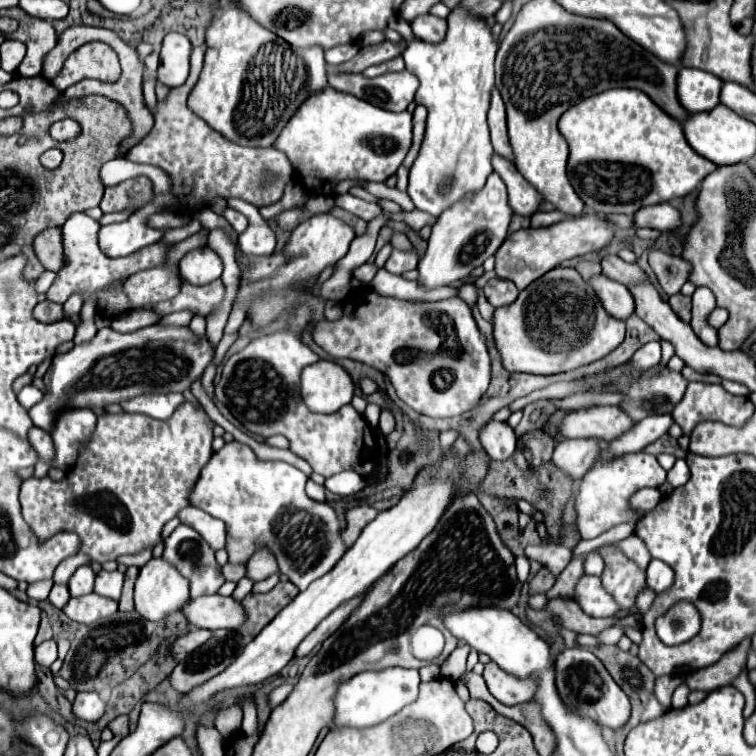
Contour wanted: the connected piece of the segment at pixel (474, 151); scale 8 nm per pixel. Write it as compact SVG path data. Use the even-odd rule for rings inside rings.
M459 7L451 11L447 35L439 43L413 39L409 23L399 15L389 19L389 27L409 39L409 47L403 53L405 67L421 81L415 93L415 103L427 107L429 111L421 151L409 171L407 193L417 209L439 217L461 197L481 189L489 173L493 173L493 147L489 141L487 111L491 89L495 83L493 61L497 43L493 41L491 29L485 25L485 19L469 17ZM449 177L451 185L447 187L445 181Z

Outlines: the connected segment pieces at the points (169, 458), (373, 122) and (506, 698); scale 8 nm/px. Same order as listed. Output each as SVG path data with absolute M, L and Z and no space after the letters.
M189 401L181 403L181 407L177 407L177 411L165 421L149 419L139 413L103 413L97 417L93 435L79 449L77 463L61 481L31 477L21 483L23 519L41 541L59 531L77 533L81 537L81 553L97 563L117 559L119 555L133 555L145 547L155 547L161 541L163 525L189 505L189 491L199 479L203 465L213 455L213 425L215 423L207 417L205 409Z
M327 85L321 95L301 103L301 111L289 119L273 147L285 151L309 195L327 195L345 179L387 181L411 147L411 131L411 113L389 113Z
M493 661L485 665L483 677L491 695L505 705L521 705L533 699L537 691L537 679L517 679L507 671L501 671Z

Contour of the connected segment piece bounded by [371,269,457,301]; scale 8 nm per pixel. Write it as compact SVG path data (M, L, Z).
M385 269L377 271L375 279L371 281L371 289L385 297L395 297L405 301L441 301L457 295L453 287L433 287L433 291L425 291L425 287L421 287L417 281L407 281L405 277L393 275Z

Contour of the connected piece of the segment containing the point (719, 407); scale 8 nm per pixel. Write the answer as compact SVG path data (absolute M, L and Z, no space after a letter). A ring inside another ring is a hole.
M689 383L687 393L681 403L675 405L673 409L673 421L683 429L683 435L689 435L693 427L701 421L721 421L725 425L741 427L755 411L755 405L751 403L749 397L735 397L727 393L721 385L707 385L707 383Z

